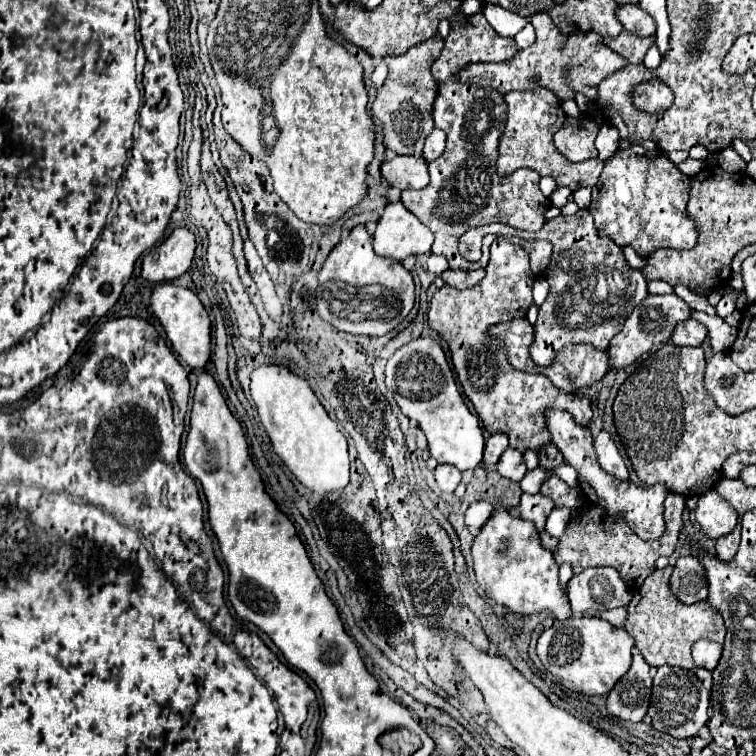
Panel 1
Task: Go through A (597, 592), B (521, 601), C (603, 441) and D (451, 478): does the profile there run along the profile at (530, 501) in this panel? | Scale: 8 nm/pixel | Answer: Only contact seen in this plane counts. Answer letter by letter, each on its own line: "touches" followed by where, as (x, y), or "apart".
A: apart
B: touches (530, 522)
C: apart
D: apart

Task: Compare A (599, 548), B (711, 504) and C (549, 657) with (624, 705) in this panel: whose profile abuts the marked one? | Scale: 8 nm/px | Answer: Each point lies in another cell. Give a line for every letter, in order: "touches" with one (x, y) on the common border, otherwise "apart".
A: apart
B: apart
C: touches (623, 674)

